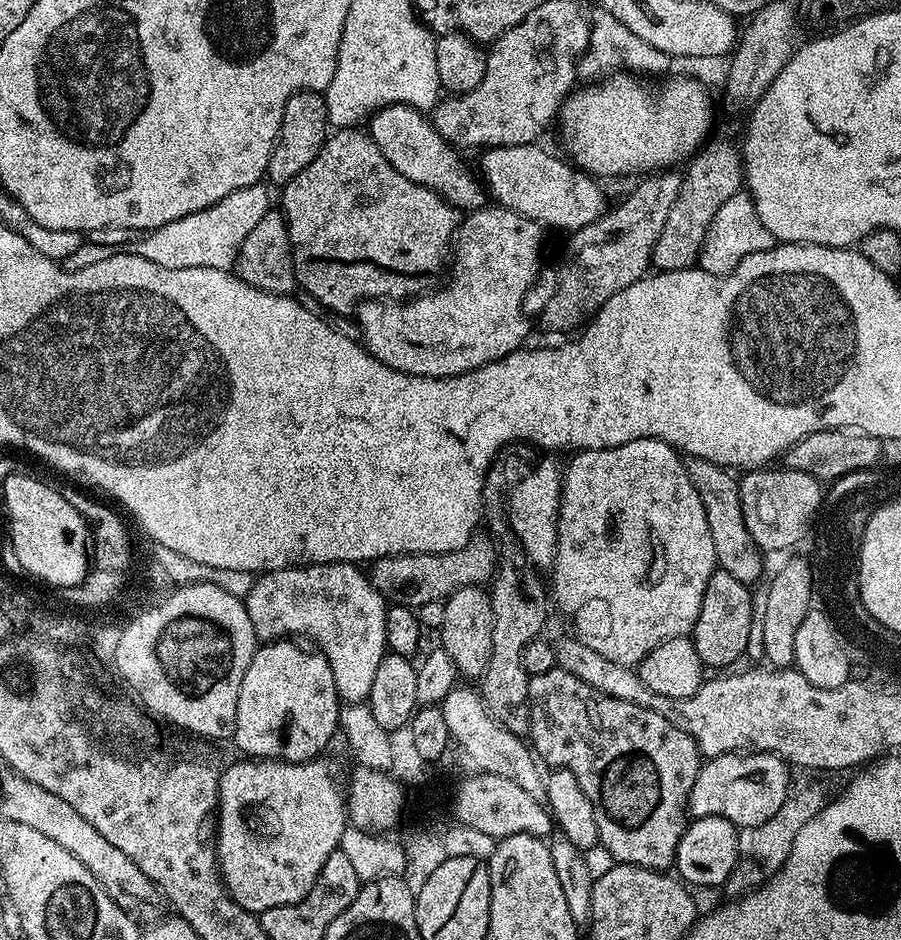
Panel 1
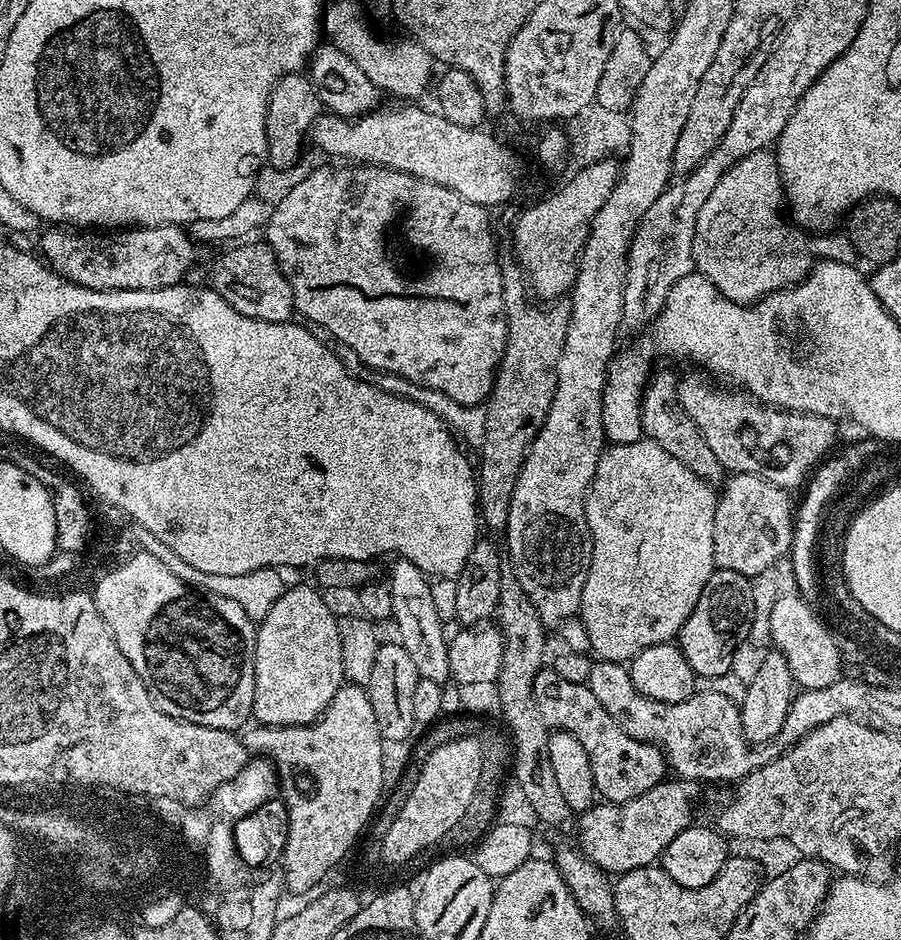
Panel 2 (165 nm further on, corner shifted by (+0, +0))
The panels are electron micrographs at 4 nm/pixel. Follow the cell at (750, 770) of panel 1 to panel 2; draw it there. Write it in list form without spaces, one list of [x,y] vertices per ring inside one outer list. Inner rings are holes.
[[[665,778],[658,786],[646,790],[646,794],[633,800],[621,804],[593,803],[592,807],[578,816],[580,851],[586,859],[594,862],[594,866],[609,874],[655,865],[677,834],[693,827],[692,811],[696,808],[700,788],[701,785],[695,780]]]

